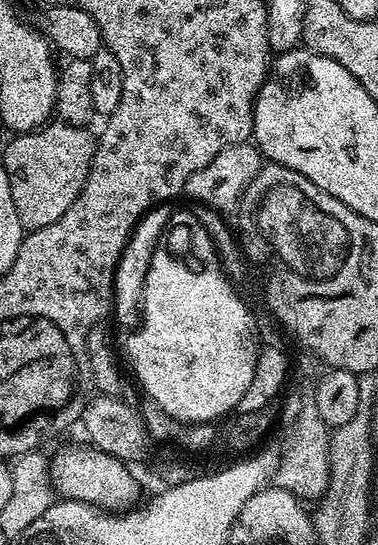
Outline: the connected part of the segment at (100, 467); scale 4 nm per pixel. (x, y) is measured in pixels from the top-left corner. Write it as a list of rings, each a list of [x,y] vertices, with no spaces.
[[[99,449],[90,451],[81,453],[79,458],[73,460],[52,461],[54,491],[66,501],[83,502],[109,512],[126,512],[132,509],[140,501],[141,490],[128,469],[130,467],[124,461]]]

